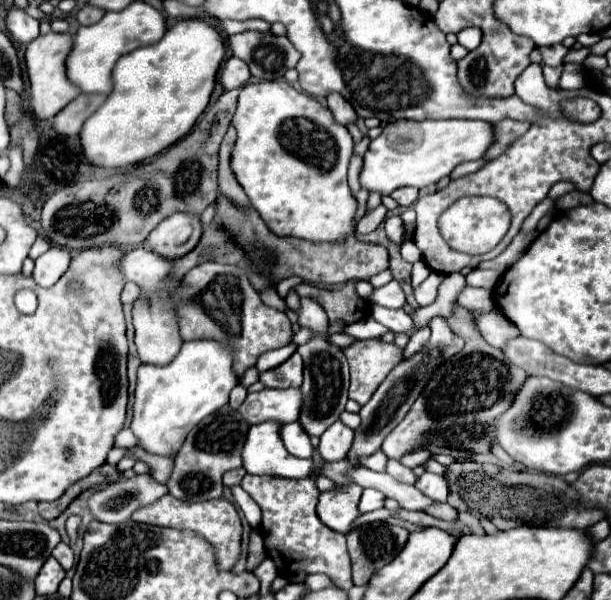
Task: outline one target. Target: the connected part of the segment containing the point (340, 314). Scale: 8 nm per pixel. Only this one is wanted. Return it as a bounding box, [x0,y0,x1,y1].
[296,281,370,325]

